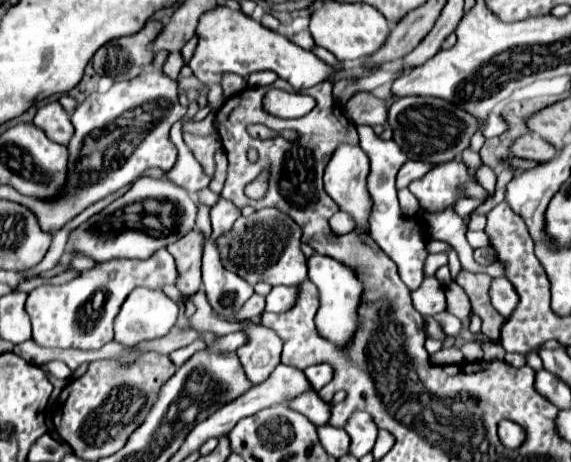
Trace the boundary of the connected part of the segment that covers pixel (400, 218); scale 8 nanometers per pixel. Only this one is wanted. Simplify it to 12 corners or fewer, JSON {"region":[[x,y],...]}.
{"region":[[358,125],[370,157],[370,235],[406,287],[424,281],[426,225],[400,213],[406,155]]}

